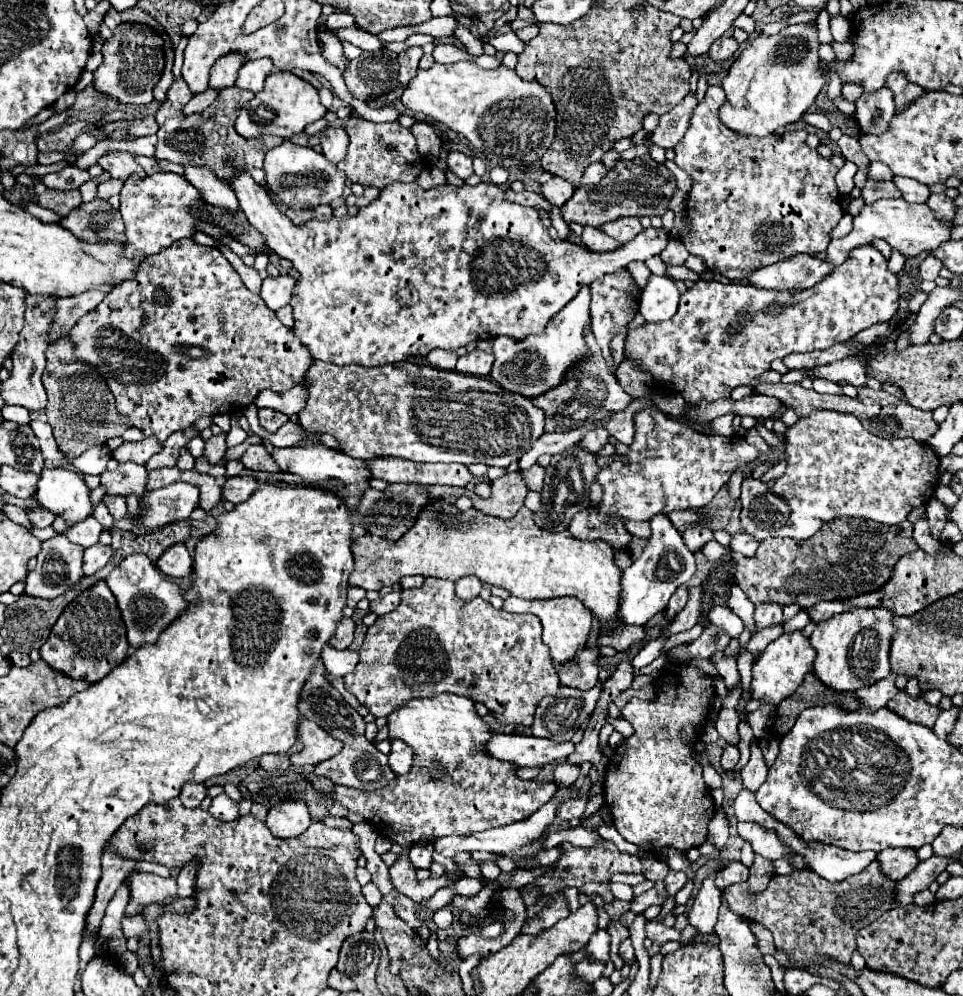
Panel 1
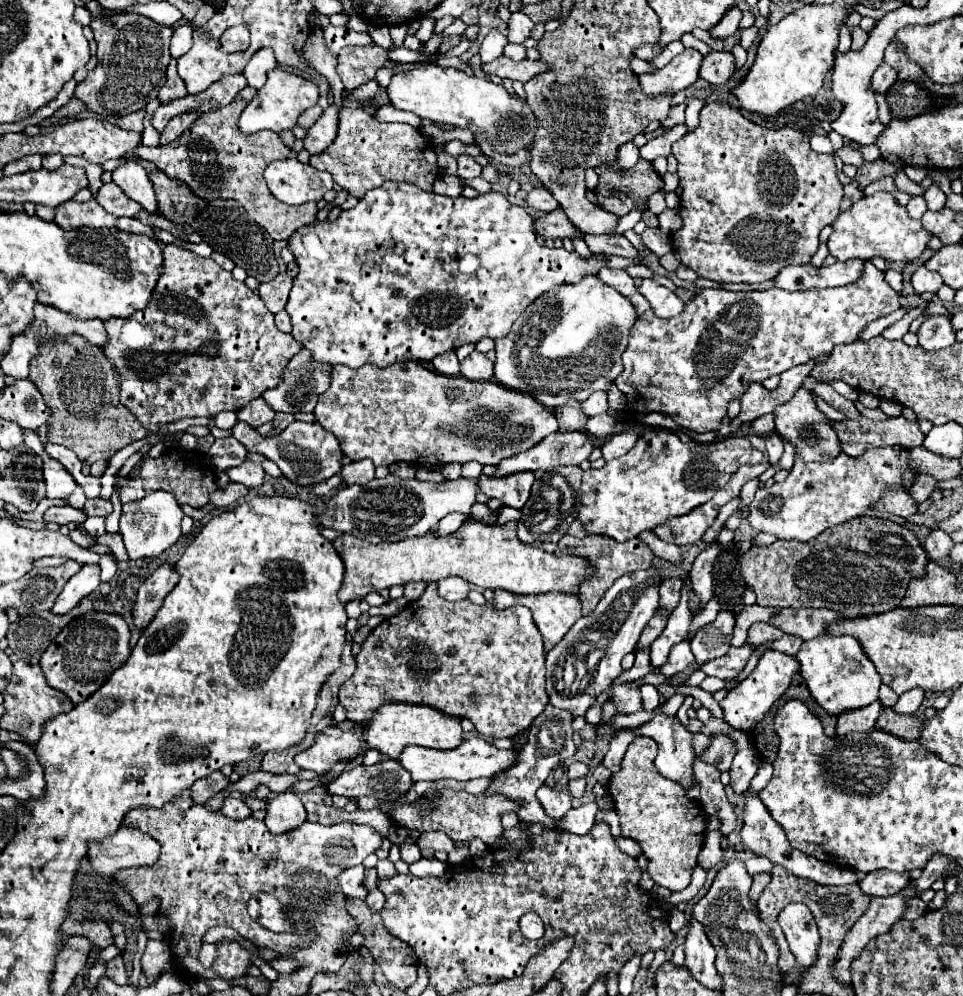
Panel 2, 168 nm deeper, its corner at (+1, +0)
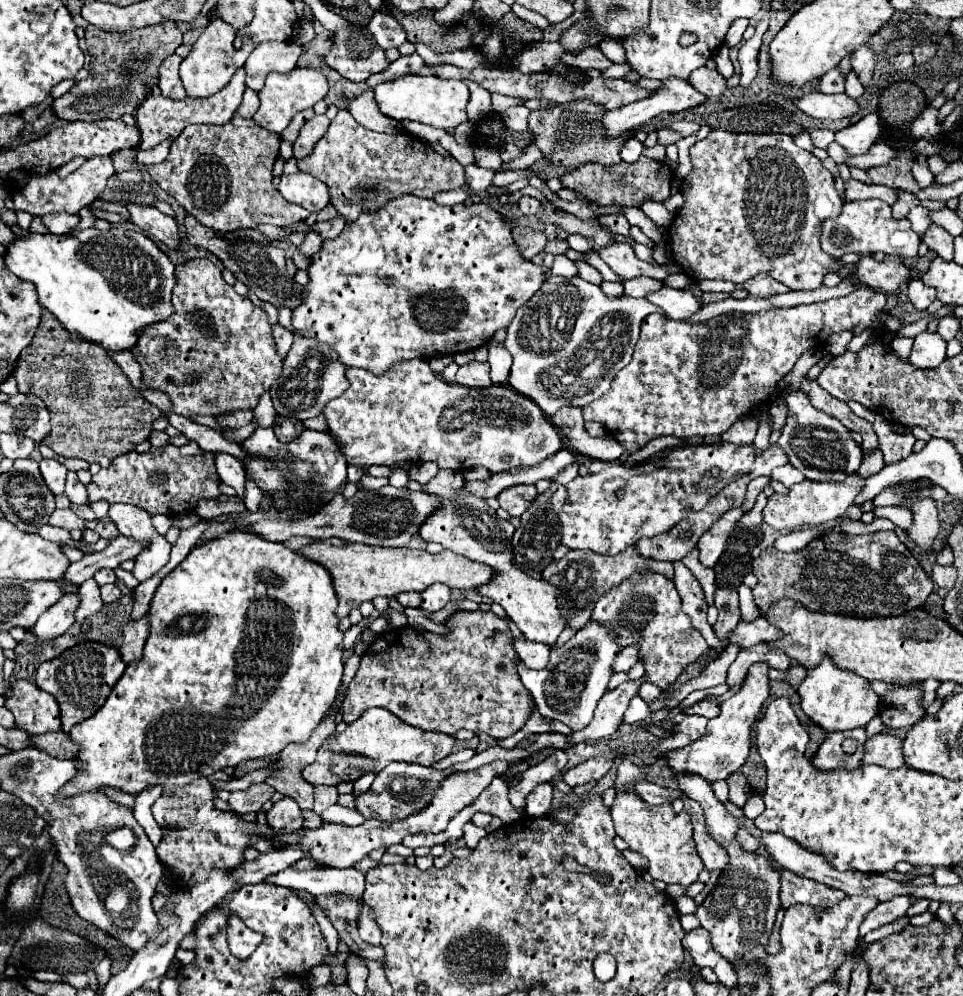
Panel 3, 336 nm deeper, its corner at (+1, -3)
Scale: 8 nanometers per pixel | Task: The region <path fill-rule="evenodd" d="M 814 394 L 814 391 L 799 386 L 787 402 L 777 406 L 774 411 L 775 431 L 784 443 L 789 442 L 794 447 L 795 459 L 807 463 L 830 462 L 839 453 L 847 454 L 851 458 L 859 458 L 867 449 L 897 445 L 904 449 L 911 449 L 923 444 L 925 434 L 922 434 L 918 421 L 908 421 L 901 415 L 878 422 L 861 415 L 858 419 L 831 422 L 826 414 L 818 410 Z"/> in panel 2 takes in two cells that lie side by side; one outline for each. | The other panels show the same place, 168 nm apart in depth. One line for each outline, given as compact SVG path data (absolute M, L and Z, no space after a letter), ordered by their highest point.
M804 386L794 392L785 404L777 406L775 409L775 431L782 441L789 442L796 452L795 459L803 460L807 463L830 462L839 453L843 453L841 442L833 423L827 419L826 414L818 410L814 401L814 391L808 390Z
M861 415L858 419L832 423L843 454L851 458L859 458L867 449L880 447L900 445L904 449L911 449L923 444L925 438L918 421L908 421L902 415L879 422Z

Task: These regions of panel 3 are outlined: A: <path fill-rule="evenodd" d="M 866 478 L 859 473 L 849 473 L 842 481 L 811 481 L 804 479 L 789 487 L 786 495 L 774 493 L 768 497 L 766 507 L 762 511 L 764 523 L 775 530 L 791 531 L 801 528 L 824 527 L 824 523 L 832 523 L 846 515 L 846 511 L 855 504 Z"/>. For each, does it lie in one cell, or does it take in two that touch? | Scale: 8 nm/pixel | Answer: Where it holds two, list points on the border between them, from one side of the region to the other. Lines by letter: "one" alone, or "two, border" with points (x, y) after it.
A: one

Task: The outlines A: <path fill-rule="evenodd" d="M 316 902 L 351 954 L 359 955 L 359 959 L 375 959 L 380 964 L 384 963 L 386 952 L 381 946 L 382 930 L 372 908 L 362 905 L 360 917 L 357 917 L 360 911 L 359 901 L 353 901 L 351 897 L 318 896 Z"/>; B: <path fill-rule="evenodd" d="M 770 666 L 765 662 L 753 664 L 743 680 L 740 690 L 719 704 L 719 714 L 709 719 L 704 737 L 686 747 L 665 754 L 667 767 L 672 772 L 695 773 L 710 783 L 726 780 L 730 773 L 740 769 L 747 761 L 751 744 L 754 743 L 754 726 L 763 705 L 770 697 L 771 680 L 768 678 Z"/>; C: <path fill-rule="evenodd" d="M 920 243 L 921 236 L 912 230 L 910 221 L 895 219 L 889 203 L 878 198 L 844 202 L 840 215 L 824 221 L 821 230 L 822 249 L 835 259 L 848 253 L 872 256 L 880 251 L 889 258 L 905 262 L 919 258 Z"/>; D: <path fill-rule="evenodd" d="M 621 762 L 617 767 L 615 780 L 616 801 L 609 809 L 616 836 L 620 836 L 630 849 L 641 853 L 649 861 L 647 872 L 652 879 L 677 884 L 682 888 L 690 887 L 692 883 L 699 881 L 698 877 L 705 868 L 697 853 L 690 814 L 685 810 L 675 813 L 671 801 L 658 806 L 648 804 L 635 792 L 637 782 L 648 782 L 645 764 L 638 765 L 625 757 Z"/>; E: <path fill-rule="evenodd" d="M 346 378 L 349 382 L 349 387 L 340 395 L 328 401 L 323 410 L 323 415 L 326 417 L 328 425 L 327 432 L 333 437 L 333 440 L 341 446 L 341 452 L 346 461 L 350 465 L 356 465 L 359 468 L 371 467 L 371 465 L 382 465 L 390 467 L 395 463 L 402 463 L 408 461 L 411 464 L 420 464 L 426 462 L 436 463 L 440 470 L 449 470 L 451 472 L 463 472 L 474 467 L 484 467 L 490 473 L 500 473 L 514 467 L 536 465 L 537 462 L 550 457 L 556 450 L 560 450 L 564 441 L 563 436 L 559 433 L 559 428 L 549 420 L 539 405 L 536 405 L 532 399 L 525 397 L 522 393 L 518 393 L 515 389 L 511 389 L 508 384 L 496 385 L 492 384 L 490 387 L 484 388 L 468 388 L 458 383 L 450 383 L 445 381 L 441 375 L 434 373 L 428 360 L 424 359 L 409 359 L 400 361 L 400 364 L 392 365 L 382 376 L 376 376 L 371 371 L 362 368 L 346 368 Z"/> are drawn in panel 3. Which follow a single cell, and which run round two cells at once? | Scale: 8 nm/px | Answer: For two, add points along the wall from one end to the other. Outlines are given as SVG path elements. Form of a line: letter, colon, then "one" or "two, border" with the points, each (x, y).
A: two, border (357, 917), (356, 930), (358, 934), (367, 942), (380, 946)
B: one
C: one
D: one
E: one

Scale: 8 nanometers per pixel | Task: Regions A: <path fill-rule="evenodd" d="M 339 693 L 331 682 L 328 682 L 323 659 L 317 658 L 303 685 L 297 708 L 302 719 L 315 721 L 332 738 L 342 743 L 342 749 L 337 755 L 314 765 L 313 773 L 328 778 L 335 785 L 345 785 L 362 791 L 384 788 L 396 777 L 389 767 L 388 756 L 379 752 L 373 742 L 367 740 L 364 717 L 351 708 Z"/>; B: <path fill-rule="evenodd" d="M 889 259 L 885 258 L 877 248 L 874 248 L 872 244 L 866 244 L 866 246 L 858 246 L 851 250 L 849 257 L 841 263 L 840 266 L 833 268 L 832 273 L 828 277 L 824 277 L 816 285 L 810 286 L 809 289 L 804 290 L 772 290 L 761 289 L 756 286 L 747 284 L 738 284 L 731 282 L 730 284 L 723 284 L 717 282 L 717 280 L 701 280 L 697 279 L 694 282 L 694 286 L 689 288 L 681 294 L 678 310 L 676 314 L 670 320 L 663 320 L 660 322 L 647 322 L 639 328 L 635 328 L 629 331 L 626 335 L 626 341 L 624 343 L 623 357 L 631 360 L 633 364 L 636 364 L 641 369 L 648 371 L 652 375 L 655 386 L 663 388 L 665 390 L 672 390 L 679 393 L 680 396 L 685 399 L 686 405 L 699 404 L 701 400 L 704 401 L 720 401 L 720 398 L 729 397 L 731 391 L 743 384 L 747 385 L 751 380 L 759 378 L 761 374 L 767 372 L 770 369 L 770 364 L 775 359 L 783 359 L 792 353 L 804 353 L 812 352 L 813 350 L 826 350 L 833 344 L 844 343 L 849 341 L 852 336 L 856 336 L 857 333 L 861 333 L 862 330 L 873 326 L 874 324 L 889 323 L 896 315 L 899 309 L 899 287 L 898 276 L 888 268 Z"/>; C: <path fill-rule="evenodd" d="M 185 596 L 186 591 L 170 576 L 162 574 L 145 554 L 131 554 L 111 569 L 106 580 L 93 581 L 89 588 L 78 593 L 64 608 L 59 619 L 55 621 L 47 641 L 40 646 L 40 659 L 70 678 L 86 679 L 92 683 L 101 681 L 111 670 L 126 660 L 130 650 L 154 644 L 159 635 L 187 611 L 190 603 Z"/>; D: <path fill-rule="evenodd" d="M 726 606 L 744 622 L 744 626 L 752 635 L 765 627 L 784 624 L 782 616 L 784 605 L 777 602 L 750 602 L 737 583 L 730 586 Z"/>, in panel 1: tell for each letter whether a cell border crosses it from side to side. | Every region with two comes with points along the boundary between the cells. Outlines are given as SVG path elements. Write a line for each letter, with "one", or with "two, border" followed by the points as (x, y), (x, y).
A: one
B: one
C: two, border (106, 580), (106, 585), (120, 611), (125, 637), (131, 649)
D: two, border (754, 603), (753, 620), (758, 630)

